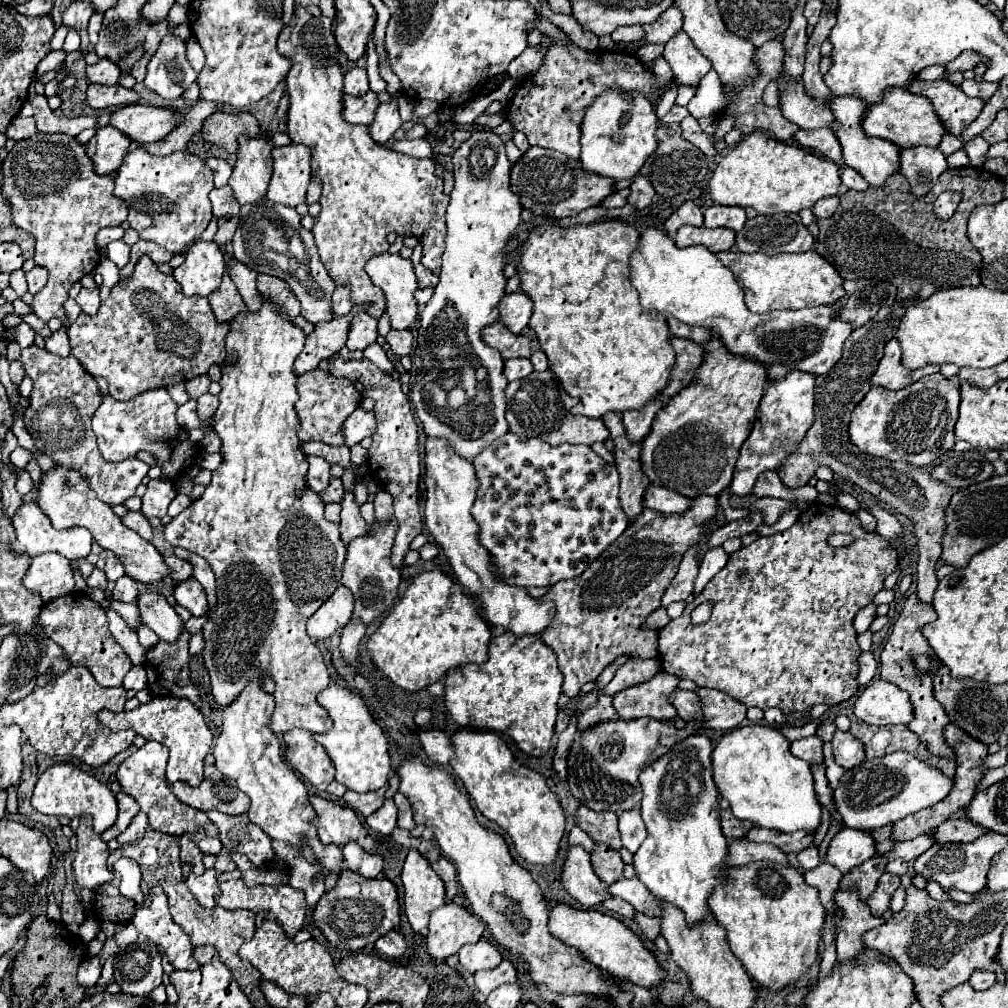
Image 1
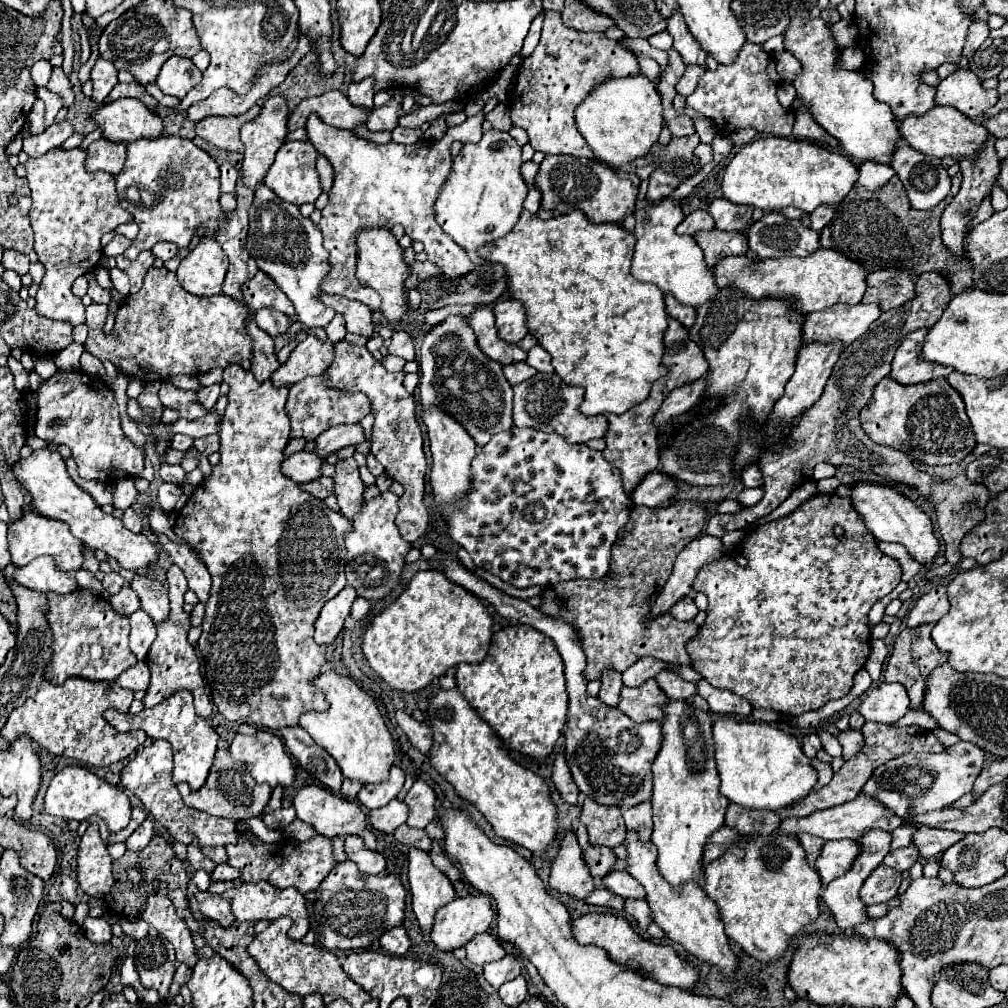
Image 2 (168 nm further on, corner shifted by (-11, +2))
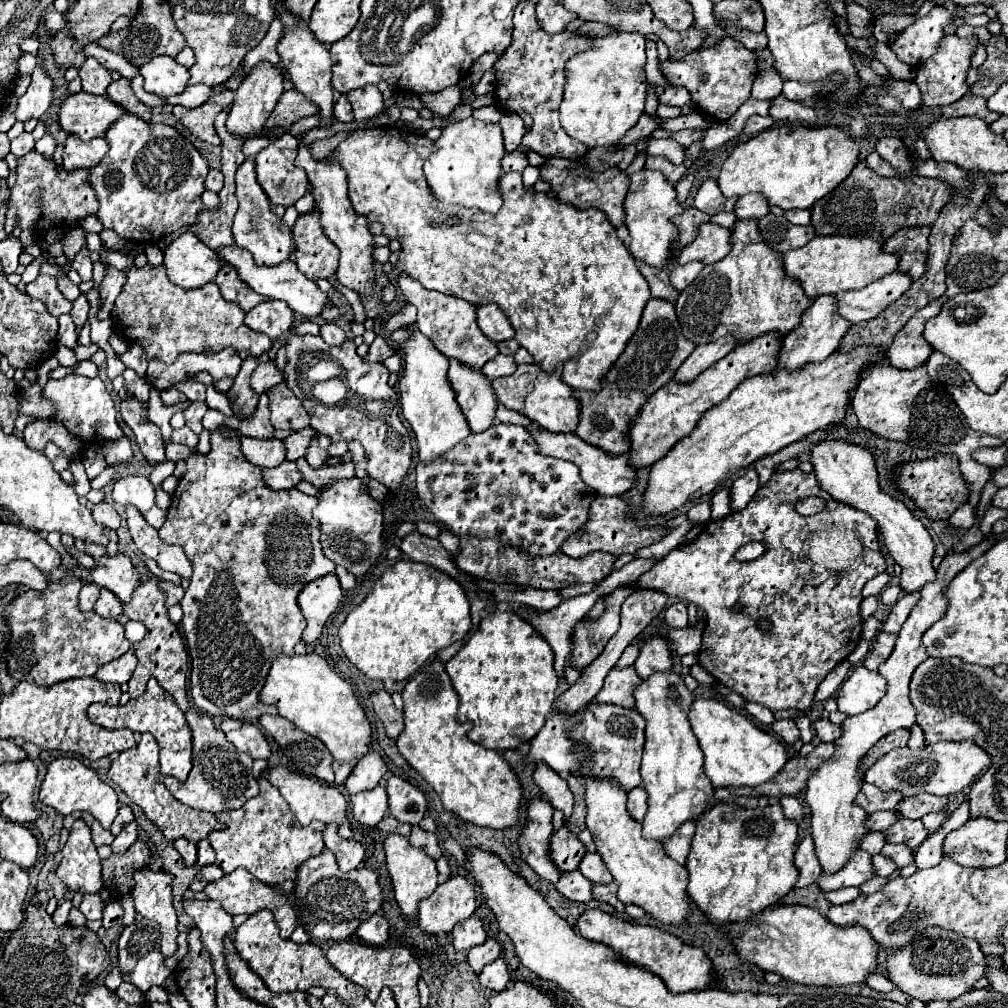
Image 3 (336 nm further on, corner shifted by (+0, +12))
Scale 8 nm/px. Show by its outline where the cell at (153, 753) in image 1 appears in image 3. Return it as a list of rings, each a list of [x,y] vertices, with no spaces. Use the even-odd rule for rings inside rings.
[[[142,734],[140,742],[136,748],[132,750],[124,750],[116,760],[112,760],[112,766],[108,770],[108,778],[120,786],[120,790],[142,808],[142,812],[146,814],[146,818],[156,824],[160,828],[160,832],[168,838],[168,840],[176,840],[176,838],[186,838],[186,840],[194,840],[200,842],[204,840],[212,830],[220,830],[224,828],[222,822],[218,822],[214,818],[214,814],[202,812],[202,810],[194,810],[182,802],[178,802],[168,788],[162,782],[162,774],[158,768],[158,744],[156,738],[152,734]]]

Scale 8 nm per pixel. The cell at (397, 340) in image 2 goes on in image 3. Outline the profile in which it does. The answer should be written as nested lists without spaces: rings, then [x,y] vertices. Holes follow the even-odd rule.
[[[376,336],[376,340],[370,344],[370,350],[368,350],[368,354],[364,356],[364,360],[368,360],[368,362],[382,362],[382,360],[386,360],[386,358],[392,356],[392,354],[394,354],[394,350],[390,348],[388,340]]]

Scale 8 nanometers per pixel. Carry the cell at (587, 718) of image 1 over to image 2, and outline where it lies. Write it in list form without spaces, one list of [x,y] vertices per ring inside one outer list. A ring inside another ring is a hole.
[[[611,670],[611,674],[603,674],[601,678],[601,692],[599,692],[599,700],[607,706],[617,706],[619,704],[619,694],[623,688],[623,680],[621,680],[621,672]]]

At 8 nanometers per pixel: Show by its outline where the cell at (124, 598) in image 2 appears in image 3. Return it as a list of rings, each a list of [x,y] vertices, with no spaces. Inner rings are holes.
[[[106,588],[100,592],[100,598],[94,604],[94,612],[100,614],[102,618],[118,618],[122,614],[122,604],[112,596]]]

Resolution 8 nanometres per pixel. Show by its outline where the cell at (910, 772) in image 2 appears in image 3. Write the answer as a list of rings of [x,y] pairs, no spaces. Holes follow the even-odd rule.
[[[972,740],[962,742],[940,742],[932,746],[922,746],[916,750],[910,748],[894,748],[866,772],[864,780],[870,784],[876,784],[884,790],[898,790],[908,796],[916,796],[920,792],[938,794],[938,796],[950,796],[966,790],[976,782],[976,776],[984,772],[990,766],[990,756],[978,748]]]

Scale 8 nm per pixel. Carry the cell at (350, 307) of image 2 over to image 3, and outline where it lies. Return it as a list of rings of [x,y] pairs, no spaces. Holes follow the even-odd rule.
[[[236,244],[232,246],[222,246],[218,248],[218,256],[222,260],[226,260],[230,266],[236,268],[238,276],[242,282],[246,282],[254,292],[266,296],[266,298],[276,298],[276,300],[284,300],[294,312],[302,314],[302,316],[318,316],[324,308],[324,304],[328,302],[328,296],[318,288],[318,284],[314,280],[308,280],[292,260],[284,260],[282,264],[276,264],[276,266],[256,266],[252,254]]]

